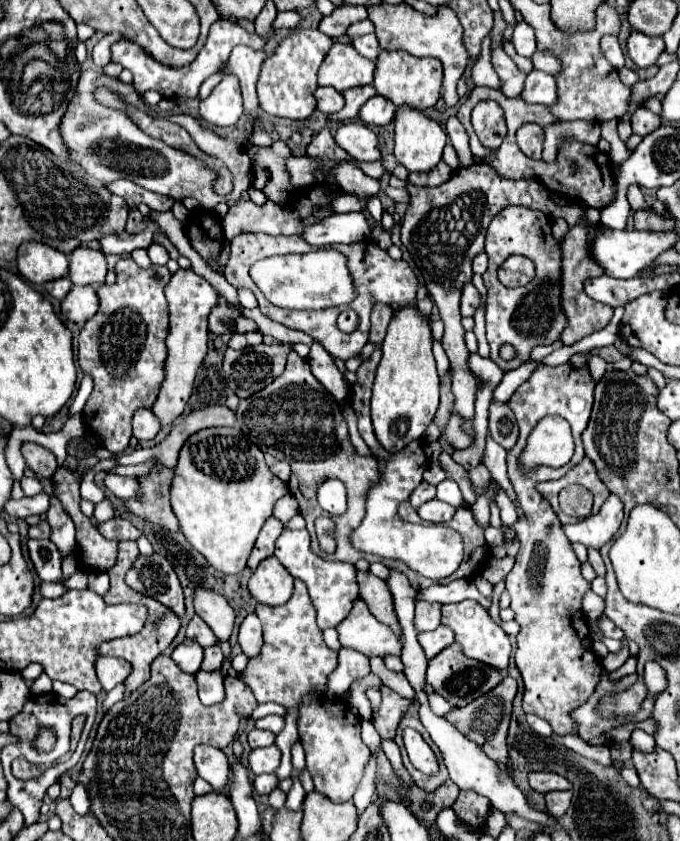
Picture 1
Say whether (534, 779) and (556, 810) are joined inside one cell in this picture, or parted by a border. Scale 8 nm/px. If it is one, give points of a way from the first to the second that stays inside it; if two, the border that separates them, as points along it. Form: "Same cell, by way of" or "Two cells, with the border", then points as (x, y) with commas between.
Two cells, with the border (545, 795), (547, 794), (547, 792), (572, 789)

